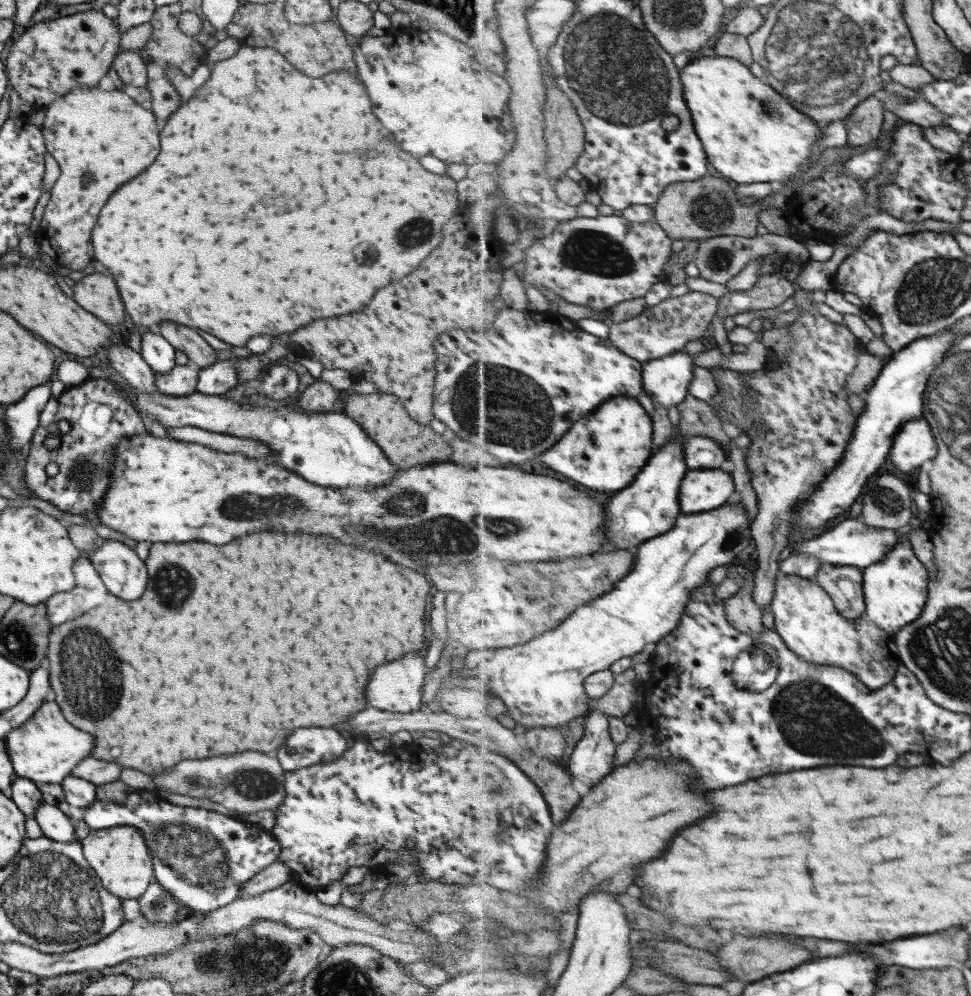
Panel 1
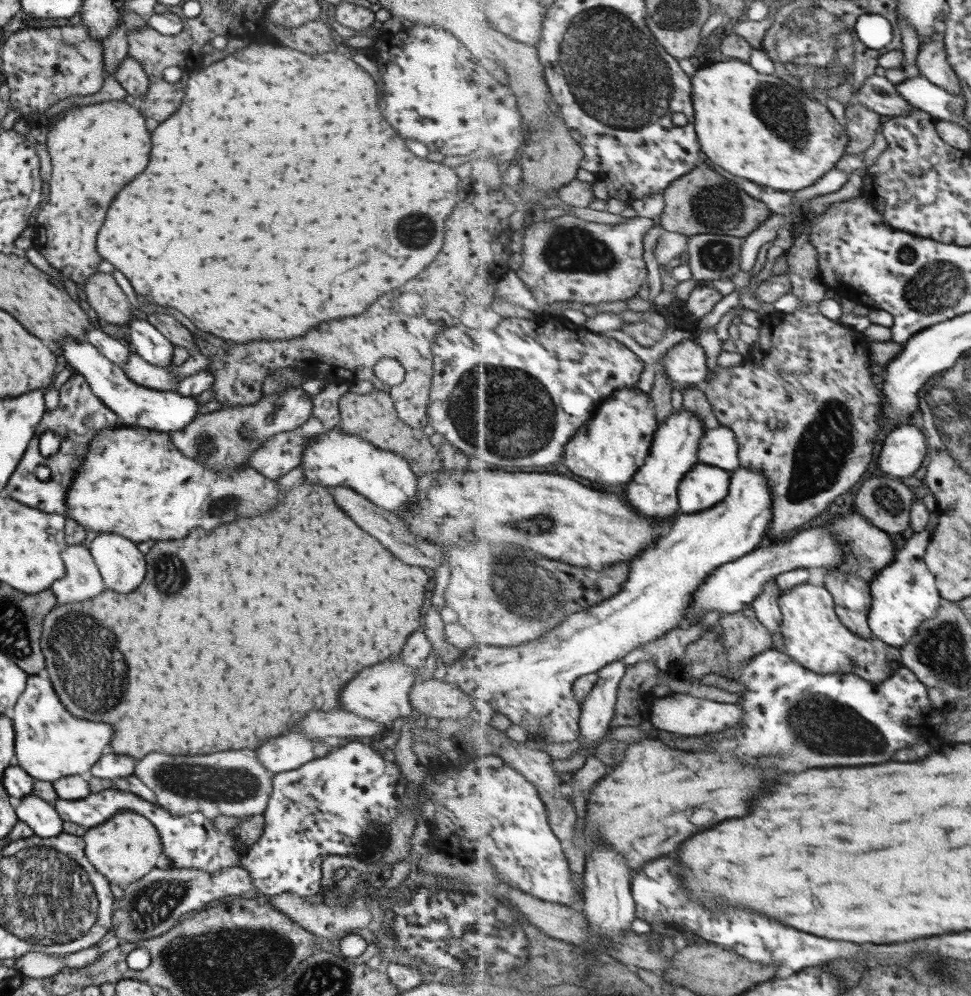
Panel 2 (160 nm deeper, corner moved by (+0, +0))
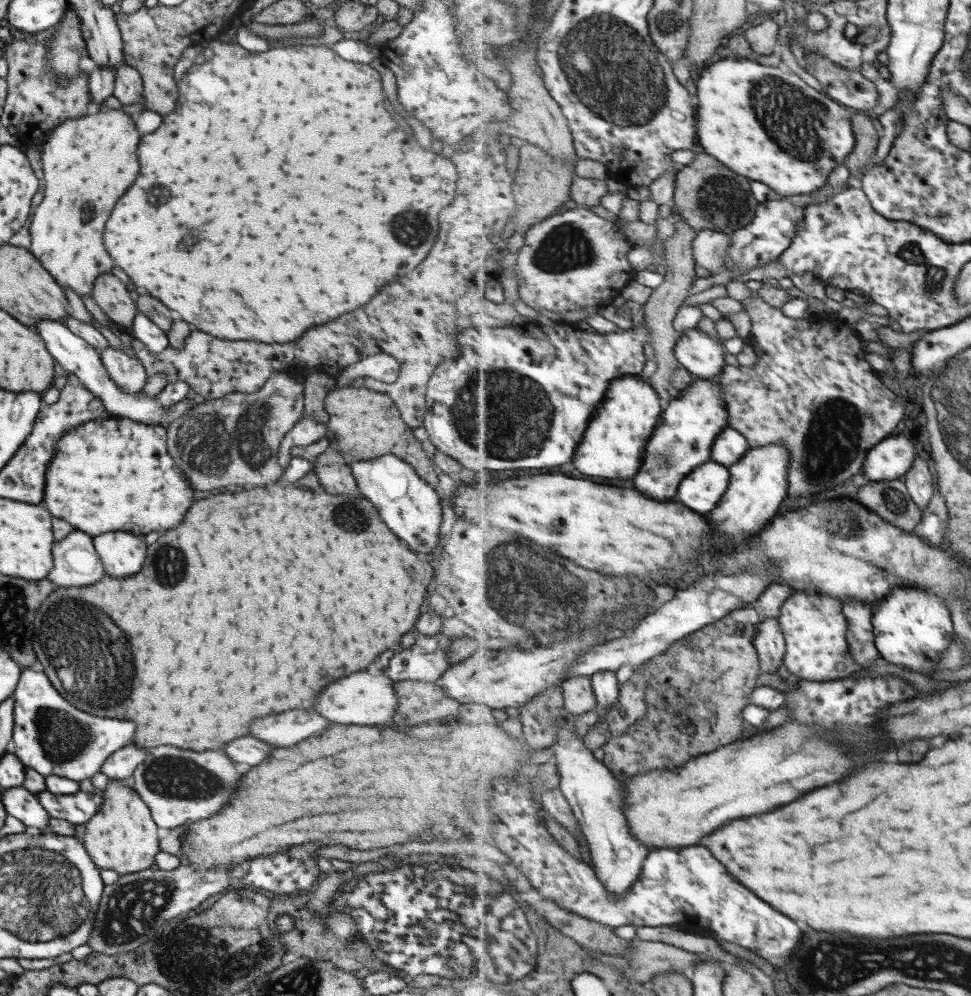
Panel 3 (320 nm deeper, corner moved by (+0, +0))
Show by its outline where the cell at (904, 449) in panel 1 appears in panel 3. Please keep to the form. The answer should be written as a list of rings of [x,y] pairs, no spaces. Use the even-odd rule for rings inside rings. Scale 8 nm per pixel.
[[[893,435],[870,452],[865,462],[865,476],[871,482],[898,480],[916,465],[919,452],[915,436]]]

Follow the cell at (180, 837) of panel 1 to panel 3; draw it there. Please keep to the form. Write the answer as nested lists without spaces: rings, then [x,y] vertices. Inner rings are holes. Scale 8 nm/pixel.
[[[46,790],[38,793],[37,799],[52,819],[84,825],[101,809],[103,796],[99,790],[94,793],[78,791],[71,795],[55,795]]]

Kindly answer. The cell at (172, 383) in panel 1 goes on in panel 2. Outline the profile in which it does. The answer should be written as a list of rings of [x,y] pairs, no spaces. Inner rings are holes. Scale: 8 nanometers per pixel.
[[[134,352],[128,355],[121,369],[132,382],[152,390],[175,391],[182,380],[179,376],[171,374],[169,368],[154,366]]]

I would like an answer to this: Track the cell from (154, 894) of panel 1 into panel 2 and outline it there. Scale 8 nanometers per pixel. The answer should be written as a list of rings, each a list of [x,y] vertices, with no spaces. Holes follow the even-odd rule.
[[[239,865],[217,873],[207,873],[202,869],[160,869],[159,867],[154,867],[146,876],[123,886],[122,892],[121,899],[114,901],[112,911],[114,936],[119,940],[120,944],[149,940],[160,936],[178,923],[180,916],[184,916],[184,914],[188,914],[192,910],[204,909],[212,900],[220,900],[226,898],[226,896],[256,895],[250,873]]]

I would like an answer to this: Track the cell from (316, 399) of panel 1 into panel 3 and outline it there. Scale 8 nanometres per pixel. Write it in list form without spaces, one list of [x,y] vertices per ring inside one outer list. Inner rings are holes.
[[[286,372],[272,373],[268,380],[253,393],[230,393],[226,396],[193,405],[181,417],[166,425],[166,448],[178,462],[177,466],[194,482],[196,490],[216,490],[226,486],[264,486],[278,480],[284,467],[278,462],[278,453],[285,434],[302,418],[304,410],[304,384],[298,377]]]

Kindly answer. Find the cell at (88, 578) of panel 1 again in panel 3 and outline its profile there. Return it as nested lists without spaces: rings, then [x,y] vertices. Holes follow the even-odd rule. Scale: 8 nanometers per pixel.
[[[74,530],[51,548],[54,568],[48,580],[58,588],[82,588],[97,584],[106,575],[99,554],[93,545],[93,537]]]

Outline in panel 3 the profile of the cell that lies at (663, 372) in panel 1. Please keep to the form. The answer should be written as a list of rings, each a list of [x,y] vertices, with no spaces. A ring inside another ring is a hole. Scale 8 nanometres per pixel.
[[[688,329],[677,344],[682,366],[698,378],[716,378],[726,367],[724,344],[701,329]]]

